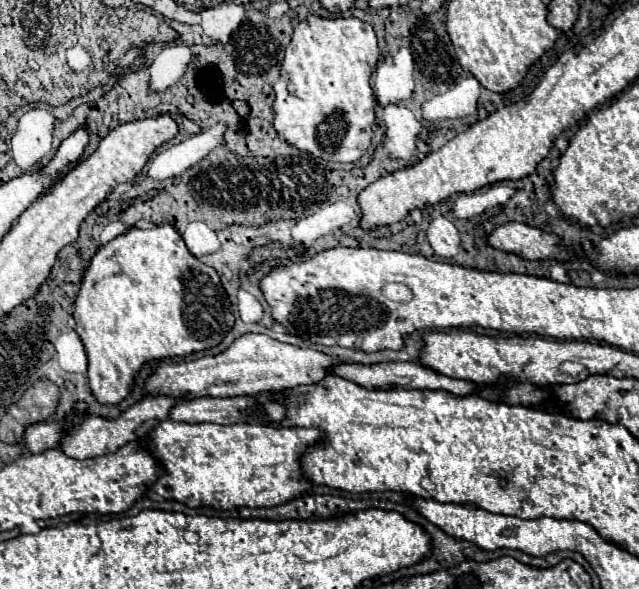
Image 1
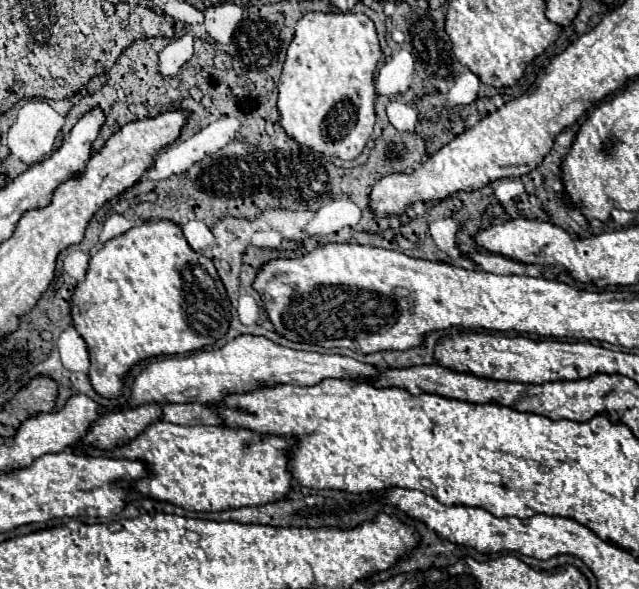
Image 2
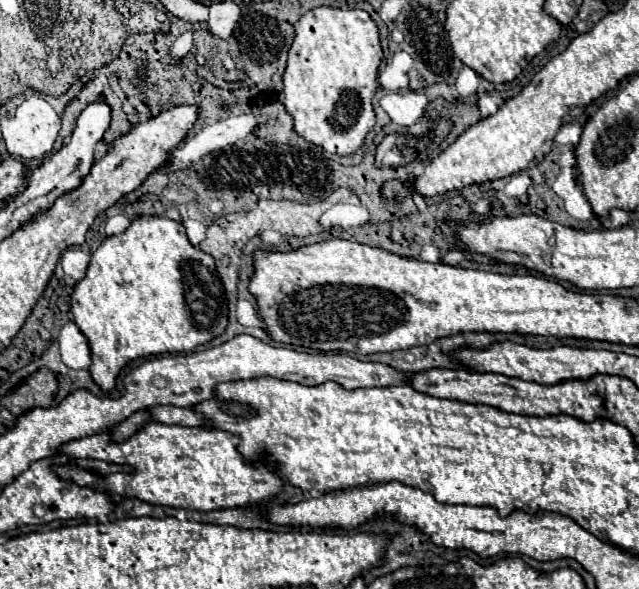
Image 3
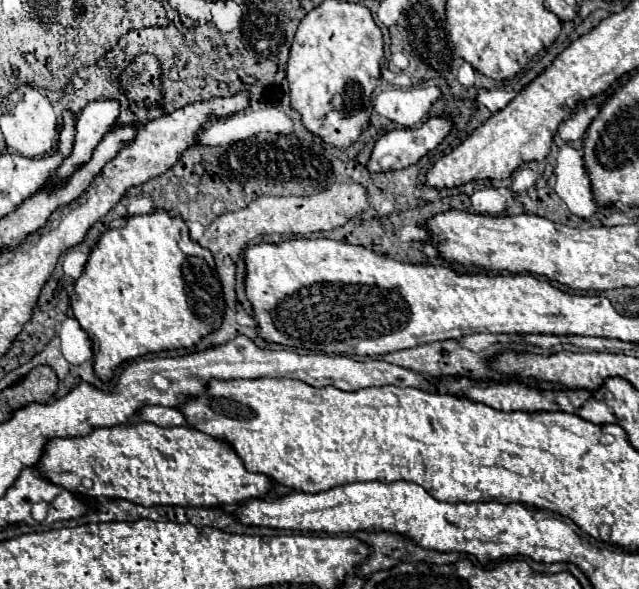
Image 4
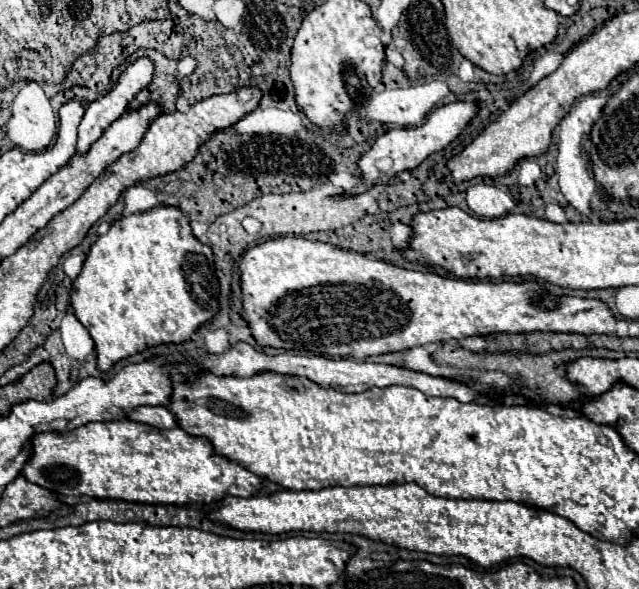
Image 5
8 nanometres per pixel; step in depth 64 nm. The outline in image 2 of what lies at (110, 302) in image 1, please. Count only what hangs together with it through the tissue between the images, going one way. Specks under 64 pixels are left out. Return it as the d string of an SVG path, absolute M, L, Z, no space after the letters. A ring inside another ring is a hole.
M170 220L142 222L122 236L108 240L92 254L88 274L72 296L72 320L90 352L88 376L94 390L104 398L114 398L122 392L122 378L140 360L186 354L220 340L228 330L230 310L230 300L212 260L194 252L182 234L182 228Z

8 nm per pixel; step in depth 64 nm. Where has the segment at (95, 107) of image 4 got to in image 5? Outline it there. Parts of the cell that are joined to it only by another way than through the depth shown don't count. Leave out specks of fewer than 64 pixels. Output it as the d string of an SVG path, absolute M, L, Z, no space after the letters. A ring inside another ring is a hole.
M142 56L142 58L138 58L136 62L132 62L132 64L120 74L118 84L112 86L112 90L110 90L104 98L98 98L96 102L90 102L88 108L86 108L86 112L84 112L82 122L80 122L80 126L78 126L78 152L86 152L86 150L90 148L90 144L96 142L96 140L102 136L102 132L104 132L114 120L118 120L118 118L126 112L128 104L136 98L136 94L138 94L142 88L146 88L146 86L152 82L152 78L154 78L154 62L152 62L148 56Z

